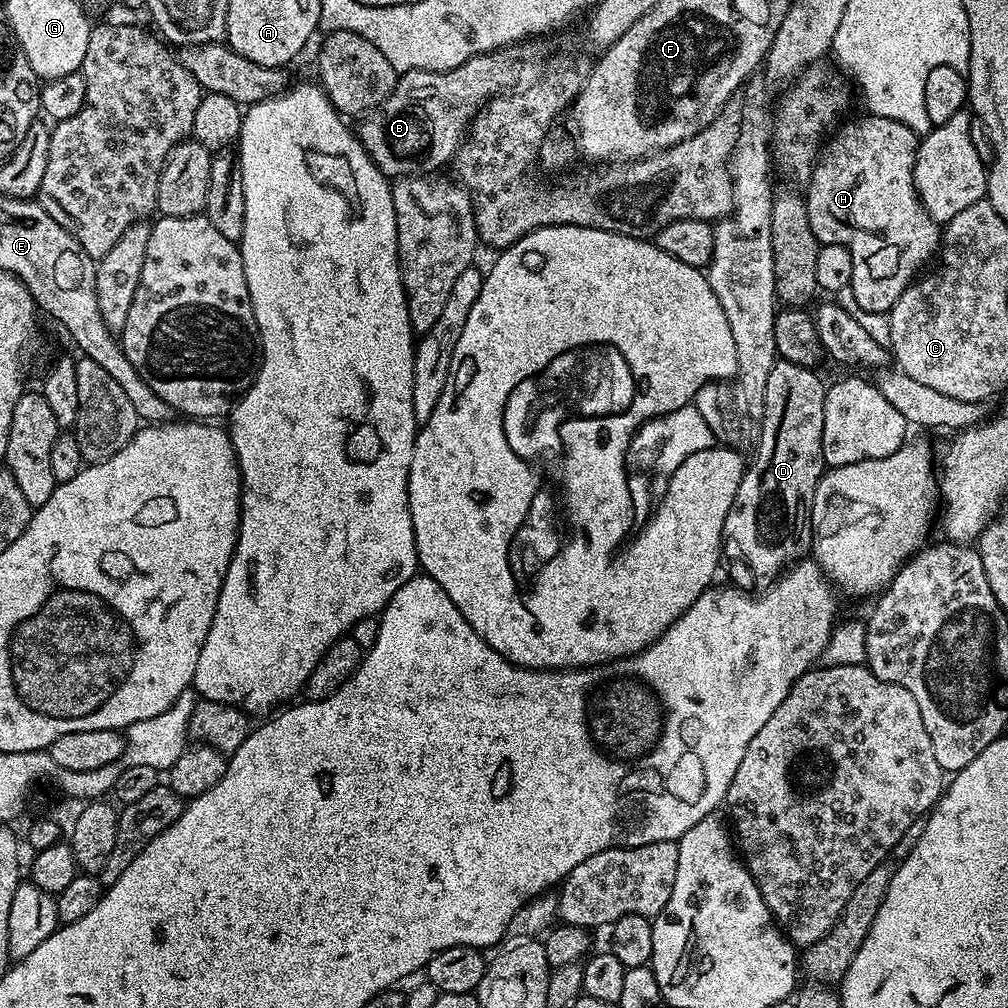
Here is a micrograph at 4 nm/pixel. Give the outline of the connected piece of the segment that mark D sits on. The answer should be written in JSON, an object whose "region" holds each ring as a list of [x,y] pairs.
{"region":[[[777,359],[774,370],[770,370],[764,395],[764,418],[760,421],[760,435],[755,441],[756,457],[745,467],[730,514],[726,514],[724,540],[736,543],[745,566],[763,582],[777,579],[793,562],[807,557],[812,546],[812,503],[820,477],[826,471],[822,454],[826,384],[814,373],[812,368],[782,359]]]}

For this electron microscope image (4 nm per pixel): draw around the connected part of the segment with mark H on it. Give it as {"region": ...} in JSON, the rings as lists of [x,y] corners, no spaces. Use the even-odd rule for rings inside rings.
{"region":[[[871,114],[842,124],[827,137],[820,149],[818,163],[813,167],[812,179],[806,184],[810,230],[814,230],[814,238],[820,244],[847,244],[854,262],[850,285],[854,302],[867,312],[887,314],[908,285],[921,275],[920,267],[937,255],[942,228],[924,209],[924,203],[916,193],[916,183],[912,180],[918,134],[910,130],[910,126],[902,126],[902,122]]]}

